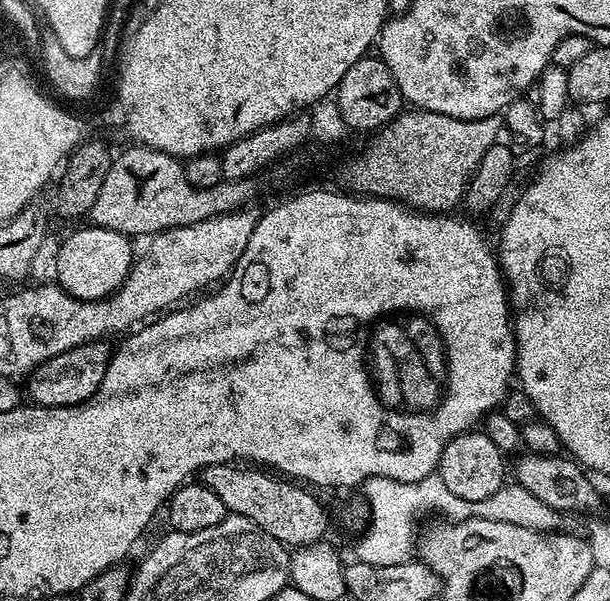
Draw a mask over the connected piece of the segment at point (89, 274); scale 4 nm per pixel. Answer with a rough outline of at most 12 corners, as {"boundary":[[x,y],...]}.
{"boundary":[[85,224],[57,250],[56,285],[84,302],[133,269],[130,235]]}

